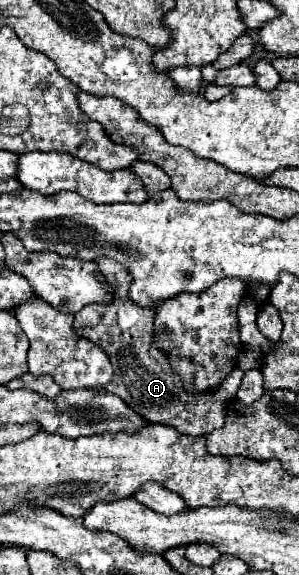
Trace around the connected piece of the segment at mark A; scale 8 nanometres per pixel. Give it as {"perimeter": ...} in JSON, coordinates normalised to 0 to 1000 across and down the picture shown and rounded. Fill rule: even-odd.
{"perimeter":[[[355,447],[321,450],[328,471],[341,475],[348,489],[361,496],[381,496],[375,527],[361,530],[288,530],[288,537],[254,544],[254,572],[274,576],[301,593],[314,593],[368,624],[381,638],[381,656],[348,673],[314,673],[321,683],[375,683],[395,687],[428,708],[441,708],[468,725],[488,725],[495,736],[548,736],[569,743],[589,743],[595,750],[622,757],[696,757],[722,746],[742,746],[756,729],[756,704],[789,690],[789,680],[809,663],[809,642],[783,638],[783,649],[769,649],[729,677],[709,683],[642,683],[615,677],[609,659],[575,642],[569,628],[535,614],[535,607],[515,600],[515,551],[522,537],[542,527],[515,527],[502,534],[475,534],[428,517],[428,499],[441,492],[441,478],[428,468],[395,457],[368,454]]]}

